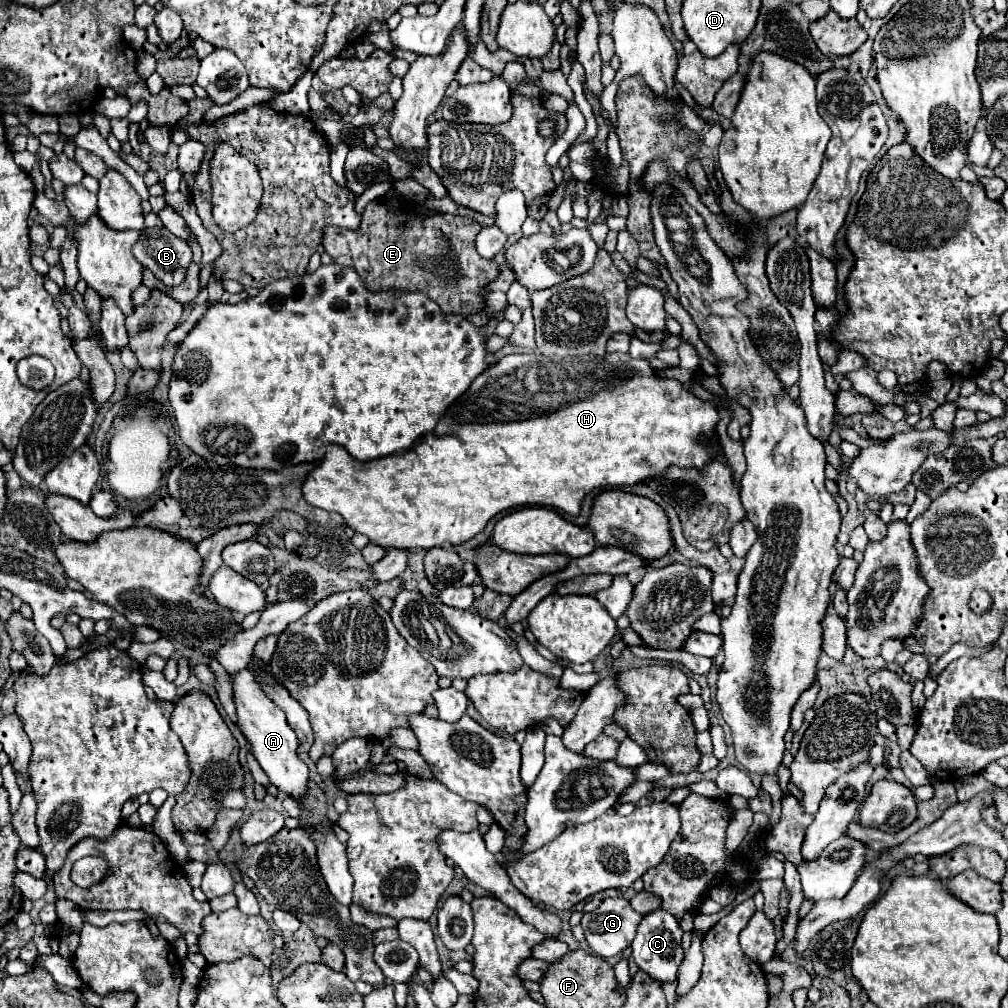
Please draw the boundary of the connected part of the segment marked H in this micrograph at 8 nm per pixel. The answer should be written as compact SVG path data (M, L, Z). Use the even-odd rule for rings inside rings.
M512 354L504 356L498 360L488 374L482 374L476 378L476 382L470 386L454 406L444 414L442 422L438 428L426 436L422 436L408 452L394 454L394 456L384 456L378 460L370 462L358 462L352 458L342 446L326 446L324 458L310 470L310 474L302 482L302 494L304 500L316 508L328 510L328 512L338 512L344 518L344 524L350 526L354 532L360 532L370 538L372 544L382 546L382 548L398 548L398 550L416 550L416 548L436 548L444 544L460 544L472 538L474 534L482 532L488 524L490 518L494 518L502 510L510 508L520 508L520 506L544 506L544 508L554 508L562 510L566 514L576 516L580 510L580 502L584 494L592 492L594 488L608 486L608 488L618 488L618 486L632 486L648 476L654 476L668 466L680 466L680 468L704 468L712 456L716 456L716 450L710 446L710 452L698 444L698 434L706 434L708 440L712 438L712 428L718 424L720 416L716 408L710 402L702 402L700 398L692 396L678 380L668 380L668 378L656 378L654 370L646 360L636 360L630 354L606 354L604 358L542 358L542 354Z

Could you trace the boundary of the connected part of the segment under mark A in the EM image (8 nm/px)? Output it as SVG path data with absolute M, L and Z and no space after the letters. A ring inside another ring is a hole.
M240 670L234 674L234 704L236 704L236 714L238 714L238 728L246 736L250 744L250 752L262 766L262 770L268 774L270 782L282 790L300 800L306 792L308 784L308 766L298 758L296 748L298 748L298 738L294 730L286 722L286 714L282 708L278 708L262 690L262 686L256 682L250 670Z

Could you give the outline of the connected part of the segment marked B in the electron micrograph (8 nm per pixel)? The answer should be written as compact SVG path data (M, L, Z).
M144 228L132 254L166 286L178 286L192 262L190 246L166 228Z

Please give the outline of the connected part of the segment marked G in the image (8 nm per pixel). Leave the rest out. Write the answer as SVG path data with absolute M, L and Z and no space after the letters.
M606 898L594 912L582 916L582 928L588 946L600 958L610 958L632 944L640 920L642 914L634 912L628 900Z

